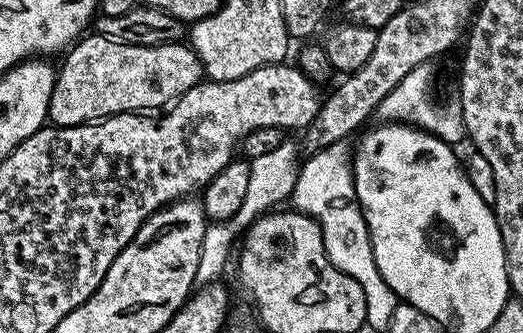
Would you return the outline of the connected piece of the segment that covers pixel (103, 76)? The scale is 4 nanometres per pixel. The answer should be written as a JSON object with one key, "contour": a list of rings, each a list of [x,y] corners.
{"contour":[[[95,33],[85,34],[71,44],[70,50],[63,56],[64,64],[59,64],[54,93],[50,97],[49,120],[58,127],[77,127],[80,123],[95,123],[109,115],[152,113],[155,107],[167,108],[181,95],[185,95],[195,83],[205,78],[204,67],[196,52],[191,46],[184,44],[183,47],[182,44],[180,41],[169,41],[149,47],[118,45],[118,41],[106,41],[106,37]]]}

